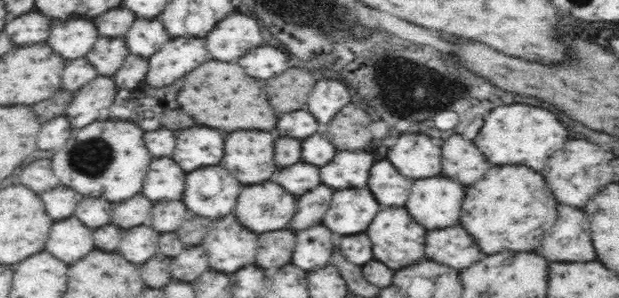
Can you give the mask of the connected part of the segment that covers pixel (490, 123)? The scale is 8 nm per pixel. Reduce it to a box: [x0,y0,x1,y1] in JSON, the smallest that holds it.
[476,104,568,170]

